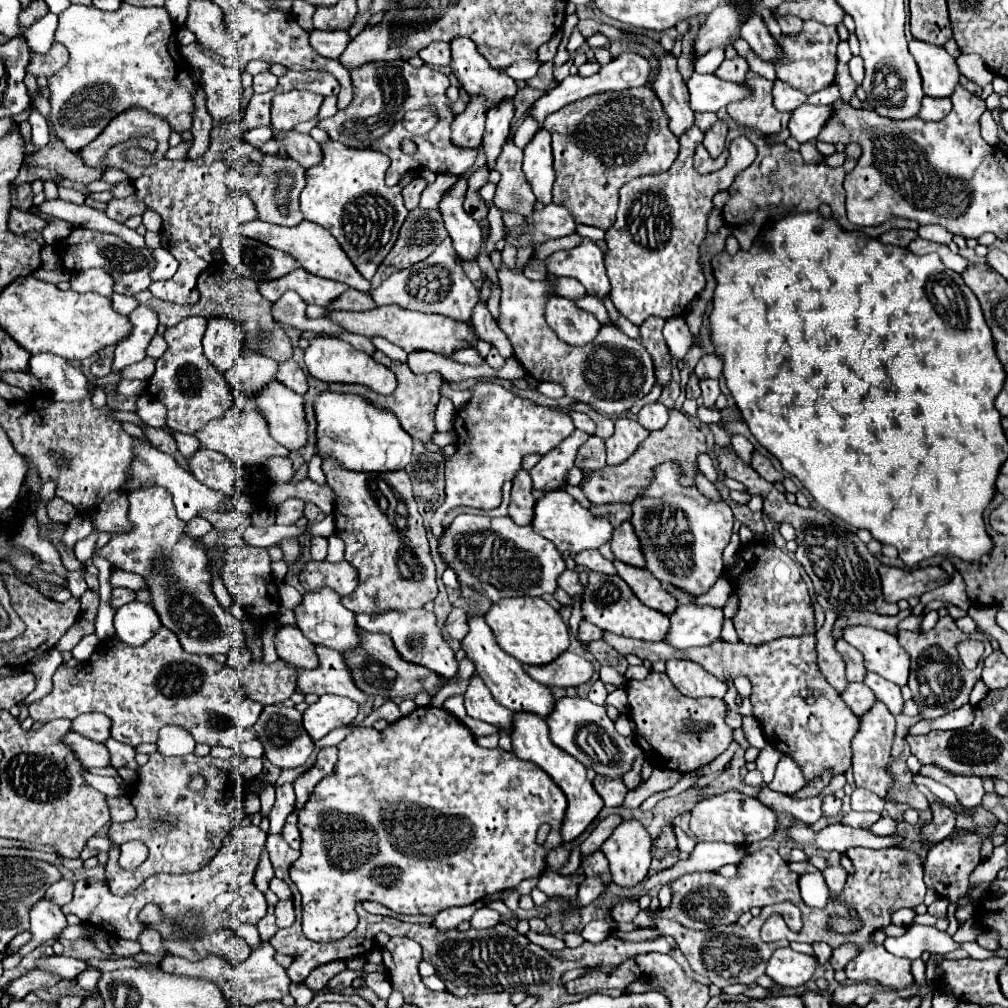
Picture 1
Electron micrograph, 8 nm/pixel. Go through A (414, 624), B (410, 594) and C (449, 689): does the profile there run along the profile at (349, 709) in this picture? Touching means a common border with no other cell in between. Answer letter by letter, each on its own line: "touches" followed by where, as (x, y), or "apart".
A: apart
B: apart
C: apart

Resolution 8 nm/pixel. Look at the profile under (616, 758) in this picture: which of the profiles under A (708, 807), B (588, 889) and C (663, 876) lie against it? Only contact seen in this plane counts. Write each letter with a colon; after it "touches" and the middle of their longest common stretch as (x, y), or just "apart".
A: apart
B: apart
C: apart

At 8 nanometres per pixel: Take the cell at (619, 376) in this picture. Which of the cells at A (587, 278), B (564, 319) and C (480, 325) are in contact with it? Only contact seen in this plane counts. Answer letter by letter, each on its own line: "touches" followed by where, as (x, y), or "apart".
A: touches (577, 281)
B: touches (554, 331)
C: touches (506, 336)

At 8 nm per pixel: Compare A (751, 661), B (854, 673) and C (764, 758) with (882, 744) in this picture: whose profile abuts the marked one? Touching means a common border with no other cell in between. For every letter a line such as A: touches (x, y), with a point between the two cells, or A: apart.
A: touches (850, 744)
B: apart
C: apart

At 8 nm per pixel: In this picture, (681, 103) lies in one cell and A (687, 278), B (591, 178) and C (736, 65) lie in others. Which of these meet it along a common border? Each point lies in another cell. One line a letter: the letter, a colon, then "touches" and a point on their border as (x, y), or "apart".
A: touches (686, 131)
B: touches (665, 112)
C: apart

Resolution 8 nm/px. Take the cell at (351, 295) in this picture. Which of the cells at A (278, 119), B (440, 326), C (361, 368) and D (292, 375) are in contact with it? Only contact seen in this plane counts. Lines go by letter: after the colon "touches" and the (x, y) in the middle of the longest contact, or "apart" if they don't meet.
A: apart
B: touches (352, 310)
C: apart
D: apart

